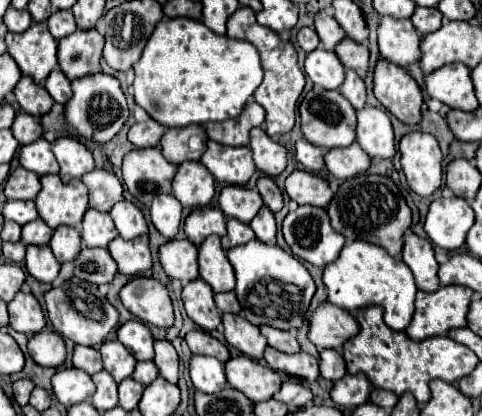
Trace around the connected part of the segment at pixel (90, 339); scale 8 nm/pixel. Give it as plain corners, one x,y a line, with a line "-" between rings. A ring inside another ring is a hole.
70,279
66,281
62,287
54,287
44,295
46,301
46,311
48,311
48,319
54,325
56,333
60,333
62,337
68,337
70,341
78,343
78,345
88,345
88,347
100,347
104,337
118,325
118,311
114,305
108,303
106,297
98,295
98,287
94,283
82,281
82,279
-
76,301
92,301
90,303
90,313
86,313
88,309
78,309

